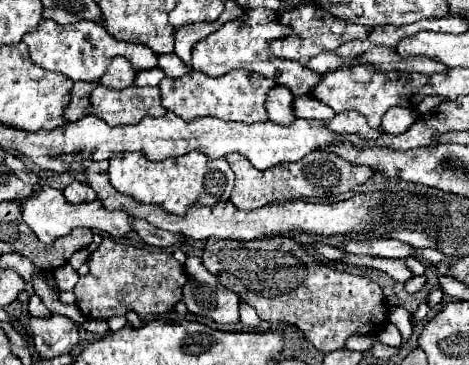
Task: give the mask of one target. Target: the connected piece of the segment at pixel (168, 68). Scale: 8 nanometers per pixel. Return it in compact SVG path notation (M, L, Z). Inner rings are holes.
M163 54L161 58L159 58L159 64L157 64L167 76L173 76L173 78L179 78L179 76L185 76L185 74L189 74L191 72L191 66L189 64L185 64L185 62L181 62L179 58L177 58L177 54Z

